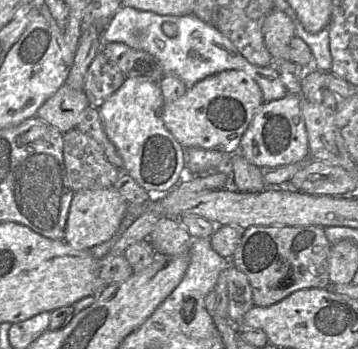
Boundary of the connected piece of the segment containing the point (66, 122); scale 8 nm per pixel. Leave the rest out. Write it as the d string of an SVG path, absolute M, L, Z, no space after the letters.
M63 84L55 94L37 110L36 117L58 129L61 133L76 127L89 101L84 90L76 90Z

